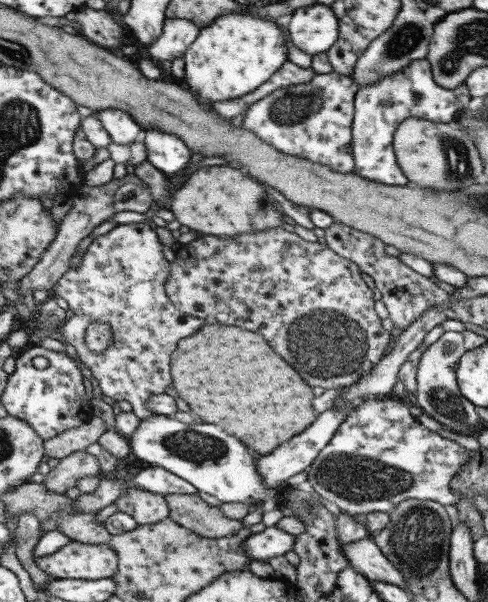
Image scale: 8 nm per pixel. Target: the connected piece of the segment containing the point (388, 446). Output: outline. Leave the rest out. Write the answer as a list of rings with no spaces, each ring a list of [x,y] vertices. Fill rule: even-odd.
[[[387,396],[366,398],[351,409],[332,434],[328,444],[304,472],[314,493],[322,501],[334,503],[340,513],[352,517],[374,512],[389,513],[406,499],[436,501],[442,506],[456,505],[459,496],[450,490],[450,481],[468,459],[468,451],[463,447],[424,428],[416,417],[410,416],[408,407],[400,399]]]

